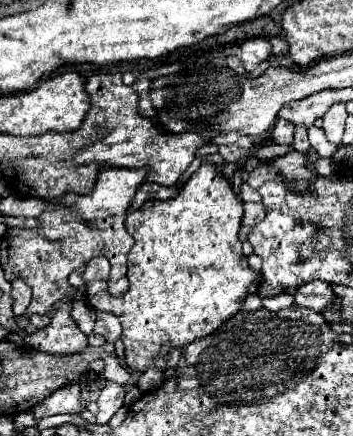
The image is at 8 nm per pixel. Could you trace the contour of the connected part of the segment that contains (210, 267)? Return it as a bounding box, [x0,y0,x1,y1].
[83,161,259,371]

